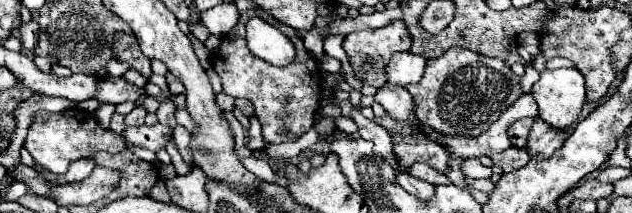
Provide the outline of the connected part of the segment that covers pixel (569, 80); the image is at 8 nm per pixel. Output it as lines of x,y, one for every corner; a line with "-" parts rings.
575,67
547,69
533,85
531,95
539,105
539,117
553,129
565,131
577,121
585,103
585,79

